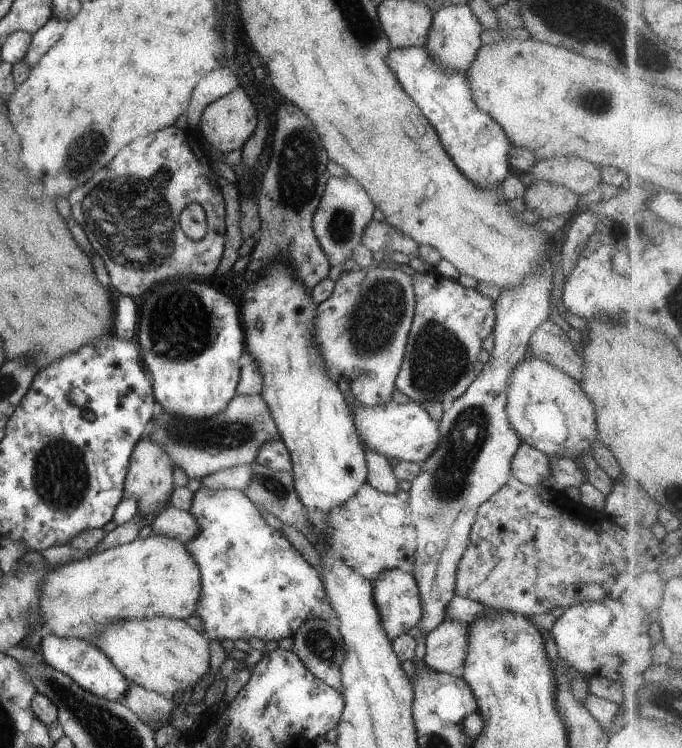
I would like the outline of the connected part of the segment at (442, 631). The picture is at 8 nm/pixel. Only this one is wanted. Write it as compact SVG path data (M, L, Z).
M446 617L425 637L424 663L439 673L460 674L469 645L469 624Z

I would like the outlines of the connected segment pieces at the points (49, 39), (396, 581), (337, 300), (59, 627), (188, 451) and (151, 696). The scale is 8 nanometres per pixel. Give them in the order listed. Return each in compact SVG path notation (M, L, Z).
M52 17L42 28L33 33L30 48L24 60L29 63L31 68L48 52L51 46L64 34L69 22L58 17Z
M401 568L383 570L383 573L370 582L372 583L372 596L380 613L382 628L392 642L413 626L417 626L423 610L419 588L413 573Z
M384 264L342 272L340 278L335 280L331 296L318 305L314 317L313 339L321 350L330 377L336 382L340 377L346 378L358 405L375 407L378 403L392 401L395 380L405 357L414 311L415 294L411 276Z
M150 534L145 540L137 538L131 543L112 547L84 556L77 561L60 565L43 576L39 586L39 613L46 629L60 638L92 641L101 627L117 619L151 619L168 617L185 620L194 615L200 598L201 574L184 543L162 535Z
M236 394L222 412L204 420L189 421L184 417L174 416L159 409L158 414L151 421L155 424L154 431L149 434L151 439L164 447L175 466L182 468L188 478L196 480L202 480L205 476L219 470L254 464L261 446L272 439L279 438L277 424L261 394Z
M132 682L122 703L154 732L169 724L172 710L178 706L172 699L164 698L161 694L146 690Z

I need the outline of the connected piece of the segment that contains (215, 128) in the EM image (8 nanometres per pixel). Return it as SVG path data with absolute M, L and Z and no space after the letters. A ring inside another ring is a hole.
M240 85L222 98L217 98L202 111L199 120L200 136L214 150L227 155L233 150L240 150L254 134L257 127L257 110L246 91Z

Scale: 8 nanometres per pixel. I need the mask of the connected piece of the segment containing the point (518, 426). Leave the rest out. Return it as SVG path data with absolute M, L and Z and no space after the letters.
M530 354L509 378L506 414L521 442L537 448L549 458L576 461L582 455L602 455L597 442L595 408L579 382Z

